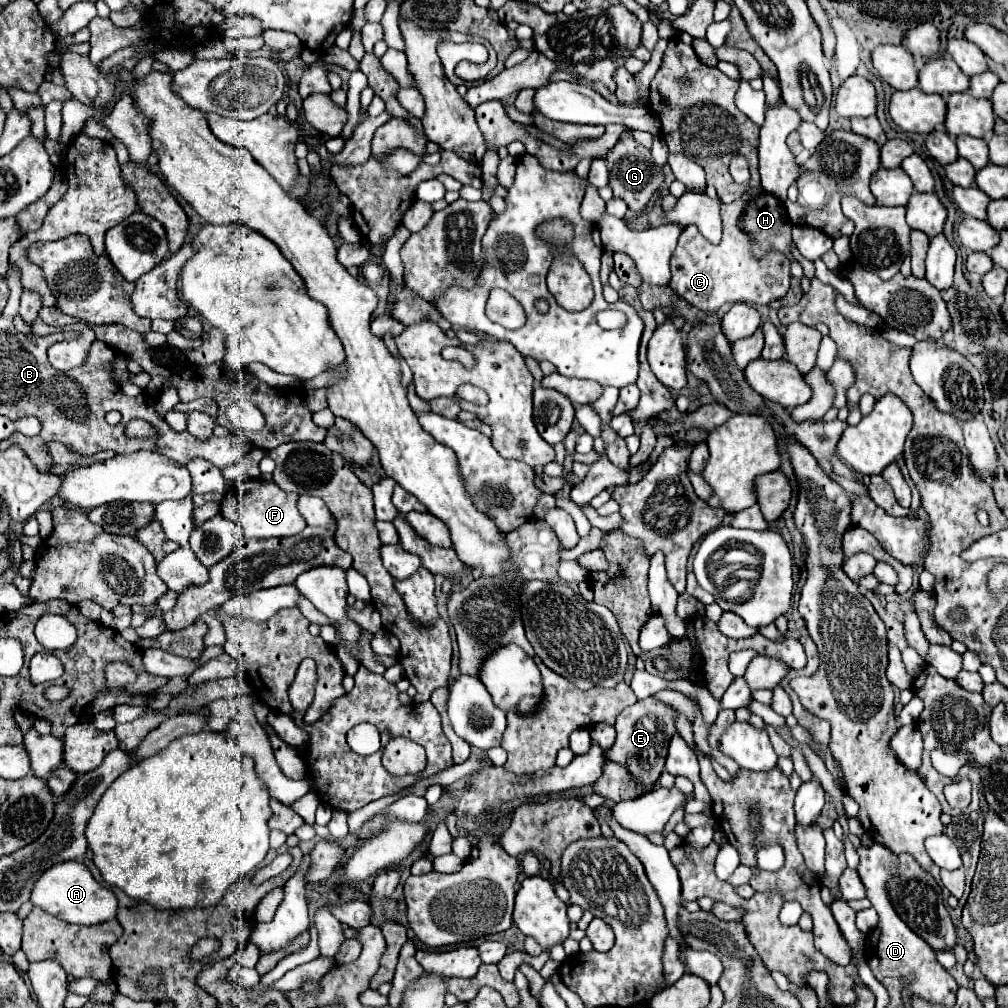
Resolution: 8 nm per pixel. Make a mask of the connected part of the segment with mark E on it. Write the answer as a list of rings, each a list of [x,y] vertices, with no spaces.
[[[654,696],[638,700],[636,704],[622,710],[616,718],[616,742],[612,750],[606,750],[606,758],[616,764],[624,764],[632,774],[636,774],[636,778],[640,778],[640,782],[652,786],[664,770],[668,744],[676,732],[676,710],[672,706]]]

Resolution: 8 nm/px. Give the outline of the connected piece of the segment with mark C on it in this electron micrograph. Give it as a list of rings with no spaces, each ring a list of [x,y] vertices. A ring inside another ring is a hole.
[[[762,188],[758,190],[750,190],[748,194],[744,194],[744,198],[740,198],[740,202],[732,202],[732,204],[722,204],[722,220],[724,220],[724,236],[722,242],[718,246],[710,244],[696,226],[686,226],[680,234],[678,240],[678,248],[672,254],[672,282],[670,288],[674,288],[674,292],[678,296],[682,296],[688,304],[696,306],[698,310],[718,310],[722,304],[726,302],[734,302],[734,304],[750,304],[750,306],[768,306],[774,300],[782,300],[790,288],[790,260],[784,258],[782,254],[768,254],[768,258],[764,258],[764,262],[756,262],[750,254],[748,254],[748,238],[744,238],[742,230],[736,226],[736,218],[740,214],[740,206],[744,206],[744,202],[748,202],[748,198],[752,198],[752,194],[758,194]]]

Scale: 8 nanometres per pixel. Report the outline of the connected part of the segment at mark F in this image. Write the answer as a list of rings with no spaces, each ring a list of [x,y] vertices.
[[[248,480],[238,486],[240,492],[240,508],[236,516],[236,524],[240,524],[244,538],[284,538],[300,534],[306,528],[304,518],[296,510],[298,494],[284,492],[276,482],[266,480]]]

